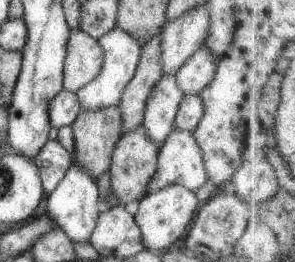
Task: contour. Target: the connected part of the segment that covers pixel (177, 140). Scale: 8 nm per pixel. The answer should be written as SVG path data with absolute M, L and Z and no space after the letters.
M174 128L171 131L161 144L157 166L149 192L174 184L196 191L208 181L203 152L189 130Z

